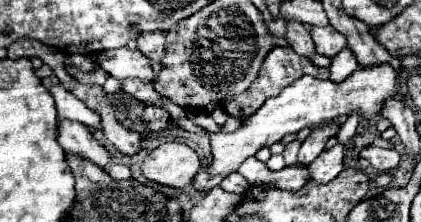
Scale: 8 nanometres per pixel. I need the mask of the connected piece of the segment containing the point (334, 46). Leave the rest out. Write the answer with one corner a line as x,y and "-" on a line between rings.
315,26
311,30
311,36
313,36
315,50
327,58
333,58
339,54
339,50
347,48
347,38
337,30
333,30
331,26
325,26
325,28

